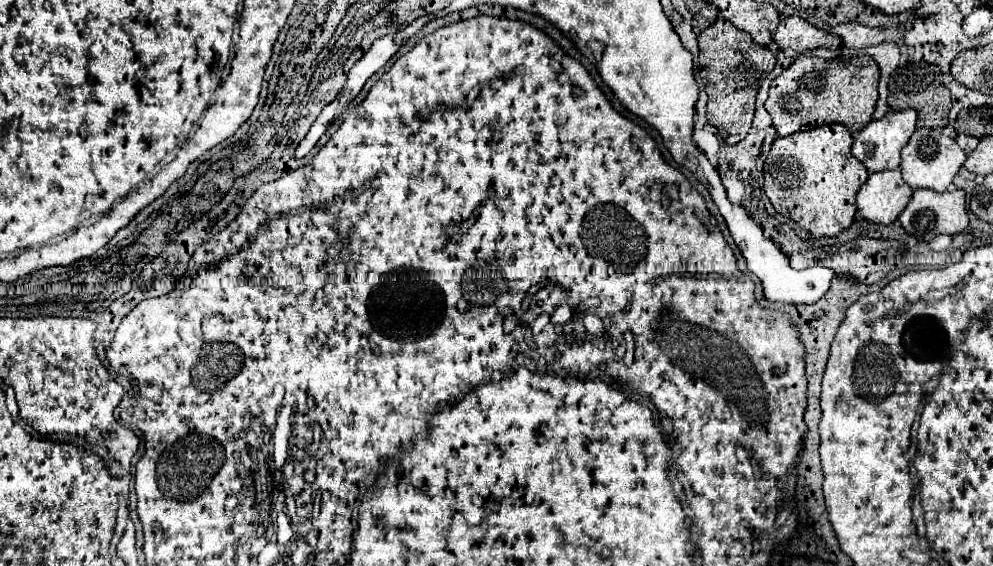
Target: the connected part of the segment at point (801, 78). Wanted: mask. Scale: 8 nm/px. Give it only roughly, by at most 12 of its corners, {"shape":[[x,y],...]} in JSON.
{"shape":[[800,57],[772,81],[780,137],[872,119],[878,63]]}

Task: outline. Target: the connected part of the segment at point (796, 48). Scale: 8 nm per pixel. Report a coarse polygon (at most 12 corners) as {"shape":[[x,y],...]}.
{"shape":[[786,17],[774,43],[796,57],[816,47],[838,49],[842,37]]}

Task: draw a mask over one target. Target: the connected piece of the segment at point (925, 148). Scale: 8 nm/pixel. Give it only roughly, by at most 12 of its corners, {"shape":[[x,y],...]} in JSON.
{"shape":[[914,131],[900,169],[912,189],[942,193],[966,161],[956,139]]}

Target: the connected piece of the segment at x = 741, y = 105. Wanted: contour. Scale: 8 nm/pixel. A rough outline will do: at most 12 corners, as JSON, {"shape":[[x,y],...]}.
{"shape":[[722,15],[698,35],[706,117],[750,131],[776,57]]}

